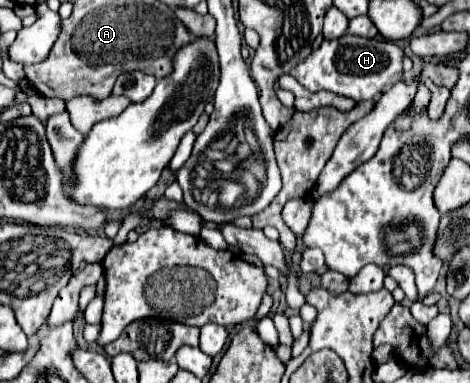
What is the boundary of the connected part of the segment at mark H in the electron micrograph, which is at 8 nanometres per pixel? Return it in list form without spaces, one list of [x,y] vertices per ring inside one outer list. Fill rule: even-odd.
[[[344,34],[336,40],[324,40],[318,50],[314,50],[304,62],[300,62],[290,74],[310,92],[328,90],[340,96],[348,96],[356,102],[374,100],[384,88],[392,86],[402,78],[404,50],[390,40],[380,38],[360,38]]]

